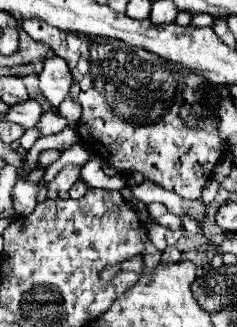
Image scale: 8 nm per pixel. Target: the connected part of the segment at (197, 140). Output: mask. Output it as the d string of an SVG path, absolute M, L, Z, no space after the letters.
M23 18L21 28L33 40L49 44L55 54L69 64L73 74L71 98L77 100L83 108L77 130L91 154L101 156L119 174L139 172L145 180L151 180L187 200L201 200L201 190L211 180L213 166L221 158L221 138L217 134L217 124L213 122L213 116L201 112L203 104L201 96L197 94L197 86L205 82L205 78L121 40L59 30L41 18Z

